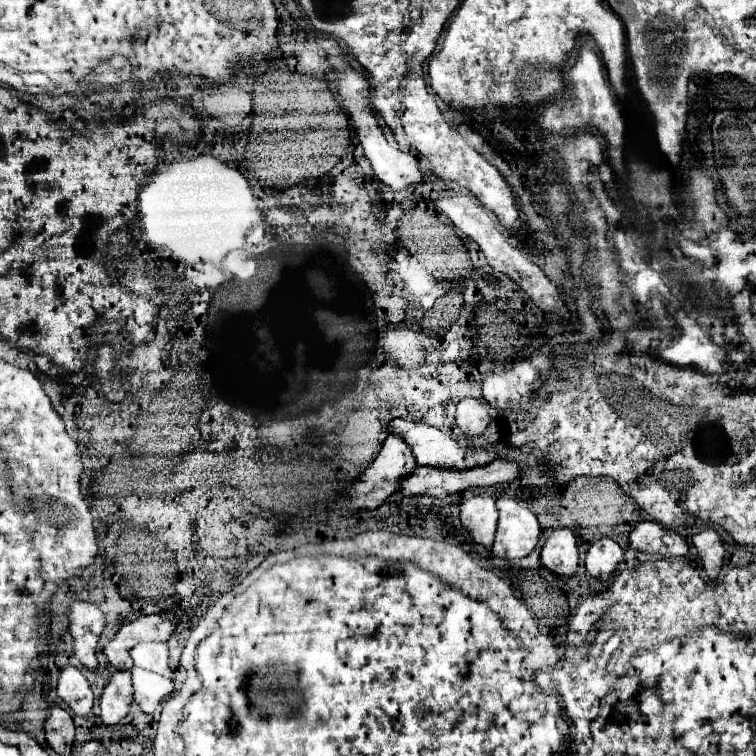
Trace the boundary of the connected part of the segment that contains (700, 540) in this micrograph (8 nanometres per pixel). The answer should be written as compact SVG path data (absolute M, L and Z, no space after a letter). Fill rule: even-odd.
M703 529L697 535L693 535L693 545L697 549L701 563L703 563L705 573L711 579L717 579L721 565L723 565L723 555L725 555L719 535L713 529Z

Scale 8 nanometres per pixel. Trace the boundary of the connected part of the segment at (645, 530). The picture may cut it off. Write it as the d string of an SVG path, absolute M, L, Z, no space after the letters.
M655 521L637 523L629 535L629 543L633 549L659 553L663 557L683 557L689 553L685 539L677 531L667 529Z

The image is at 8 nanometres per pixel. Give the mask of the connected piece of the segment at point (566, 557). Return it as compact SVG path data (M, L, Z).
M567 527L555 529L543 543L541 563L557 575L565 575L565 577L573 575L579 563L579 549L577 549L575 533Z

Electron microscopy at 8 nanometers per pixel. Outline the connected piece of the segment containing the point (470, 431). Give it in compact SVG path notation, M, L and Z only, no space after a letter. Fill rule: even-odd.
M467 397L457 405L457 425L465 437L481 435L489 425L489 409L483 401Z

